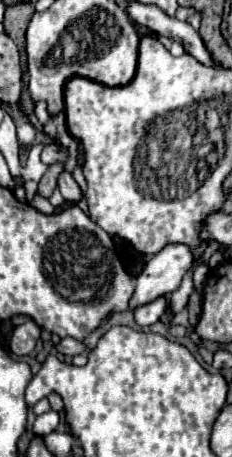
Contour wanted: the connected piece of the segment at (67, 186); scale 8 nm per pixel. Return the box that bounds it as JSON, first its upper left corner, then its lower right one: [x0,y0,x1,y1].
[58,170,82,202]

